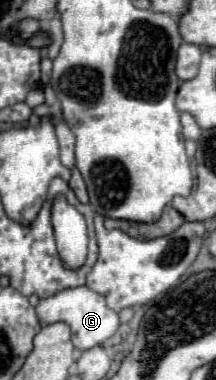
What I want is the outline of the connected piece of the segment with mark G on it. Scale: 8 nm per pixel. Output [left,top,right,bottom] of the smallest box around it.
[35,287,119,351]

